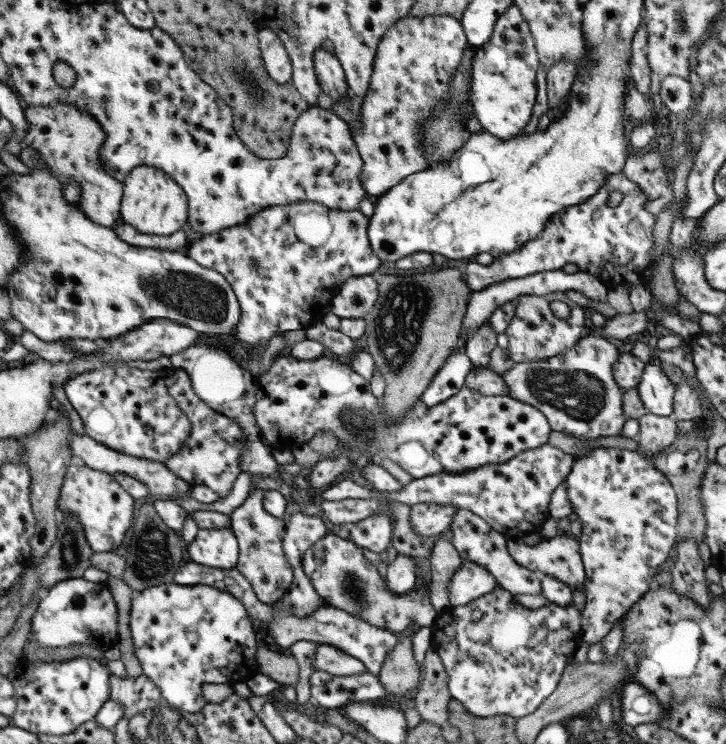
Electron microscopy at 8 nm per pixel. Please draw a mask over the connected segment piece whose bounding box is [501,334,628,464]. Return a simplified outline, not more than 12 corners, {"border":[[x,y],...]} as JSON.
{"border":[[586,334],[562,354],[516,363],[510,397],[585,444],[623,437],[620,354]]}

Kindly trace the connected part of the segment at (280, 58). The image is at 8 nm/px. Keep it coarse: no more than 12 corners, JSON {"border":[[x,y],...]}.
{"border":[[259,30],[262,62],[270,80],[290,84],[293,66],[279,36]]}

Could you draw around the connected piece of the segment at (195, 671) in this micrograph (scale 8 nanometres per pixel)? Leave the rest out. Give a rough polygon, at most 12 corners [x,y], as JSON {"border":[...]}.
{"border":[[218,588],[134,591],[142,675],[180,711],[258,673],[252,620]]}

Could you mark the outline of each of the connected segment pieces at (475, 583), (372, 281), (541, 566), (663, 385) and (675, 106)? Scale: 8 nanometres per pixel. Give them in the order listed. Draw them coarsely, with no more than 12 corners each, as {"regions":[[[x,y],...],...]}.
{"regions":[[[462,559],[450,577],[450,607],[469,604],[500,584],[492,573]],[[374,275],[348,277],[331,308],[364,319],[379,297]],[[560,533],[528,546],[508,539],[528,570],[584,591],[580,544]],[[648,362],[637,389],[648,412],[672,416],[676,386]],[[662,78],[659,97],[673,114],[695,102],[691,81]]]}

